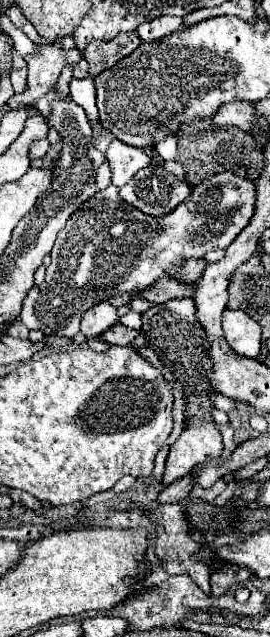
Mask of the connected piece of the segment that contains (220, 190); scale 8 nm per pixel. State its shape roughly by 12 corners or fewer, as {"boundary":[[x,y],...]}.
{"boundary":[[234,174],[164,216],[96,192],[66,222],[28,330],[72,338],[112,296],[228,248],[254,212]]}

